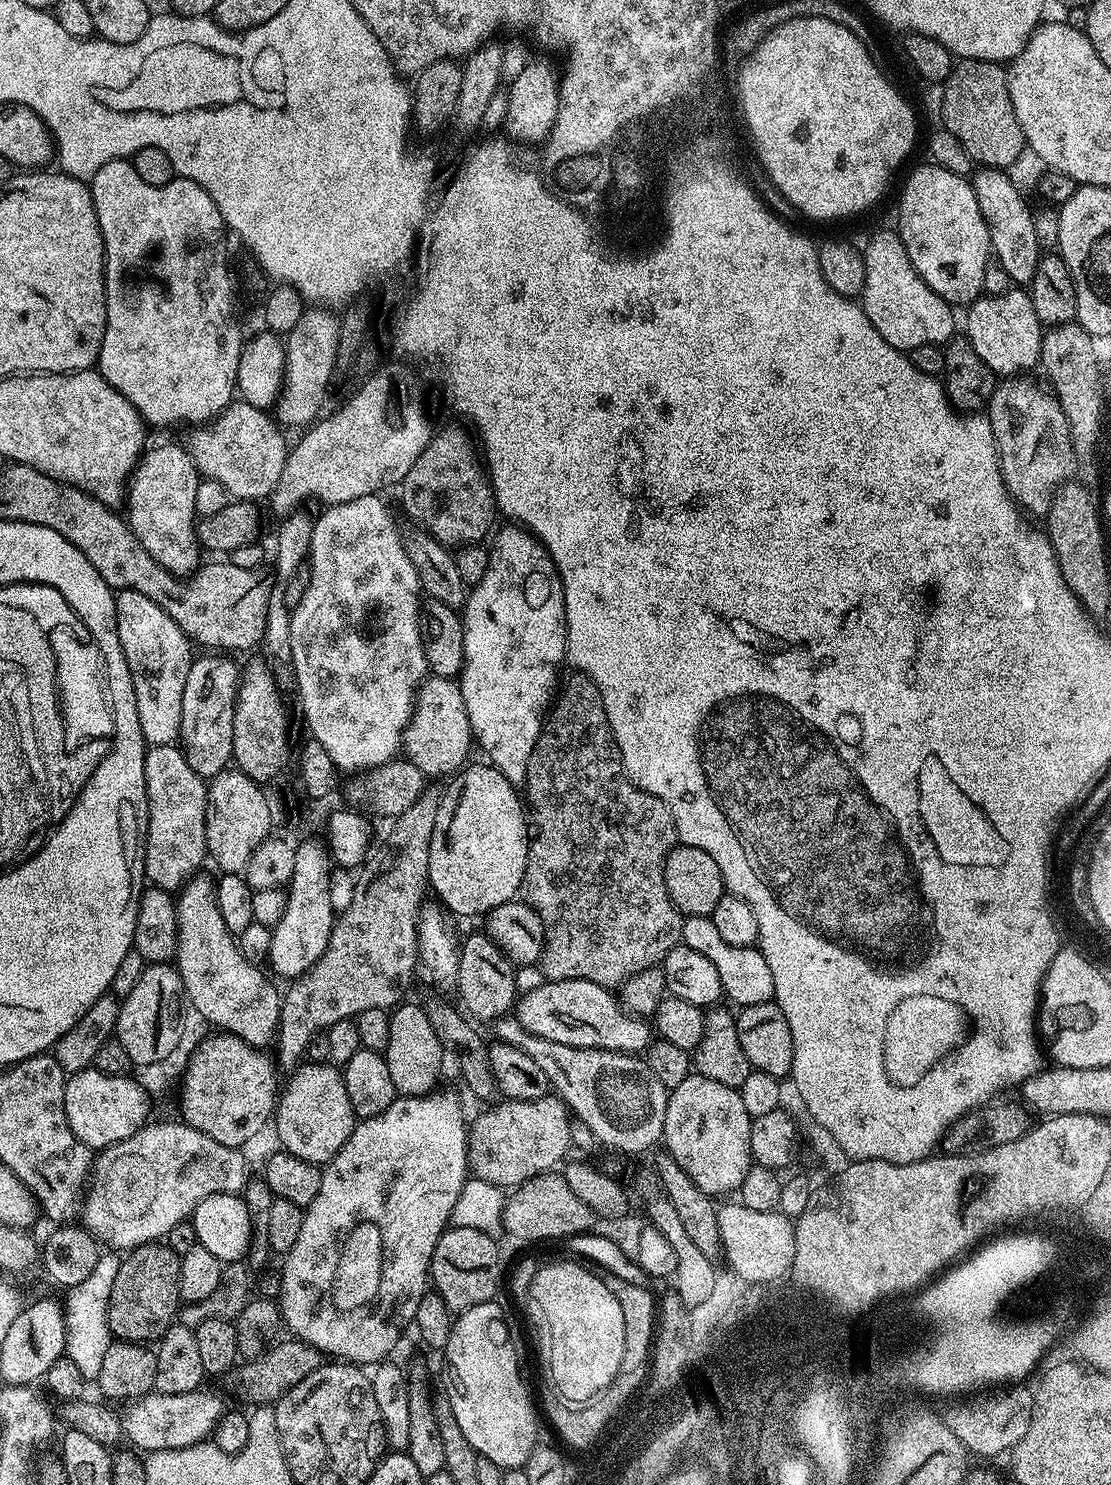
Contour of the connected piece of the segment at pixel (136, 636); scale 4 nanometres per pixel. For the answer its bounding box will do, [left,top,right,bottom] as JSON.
[116,588,194,746]

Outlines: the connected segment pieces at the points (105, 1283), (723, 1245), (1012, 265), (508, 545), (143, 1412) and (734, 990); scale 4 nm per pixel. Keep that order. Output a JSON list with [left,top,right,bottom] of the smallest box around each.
[[66,1250,121,1382],[716,1204,793,1283],[974,168,1042,286],[458,526,568,789],[122,1390,226,1454],[681,916,774,1006]]

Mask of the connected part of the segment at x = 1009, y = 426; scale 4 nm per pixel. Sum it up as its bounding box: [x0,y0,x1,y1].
[986,378,1074,517]

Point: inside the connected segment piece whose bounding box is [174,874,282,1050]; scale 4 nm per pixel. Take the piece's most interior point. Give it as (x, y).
(233, 993)

